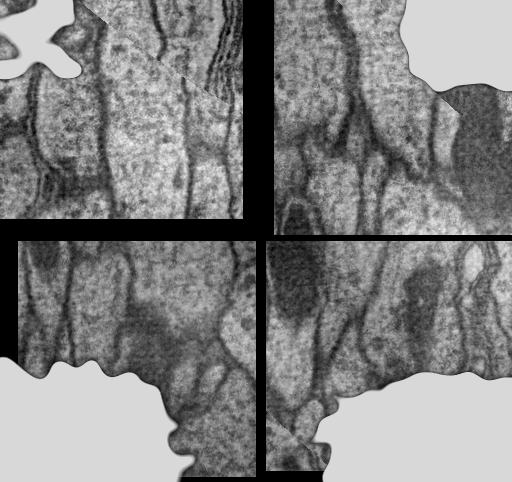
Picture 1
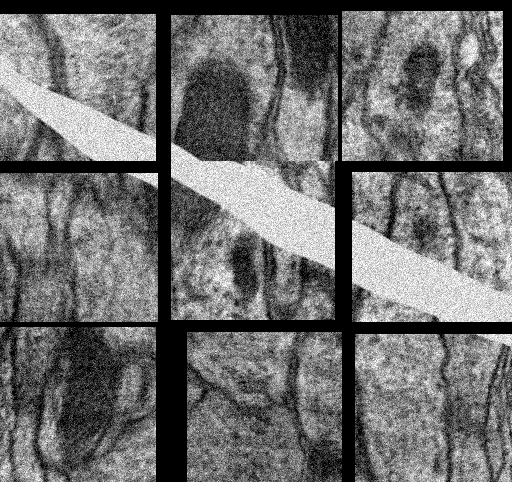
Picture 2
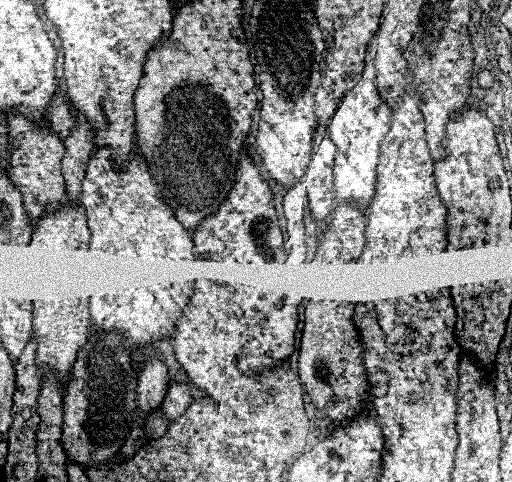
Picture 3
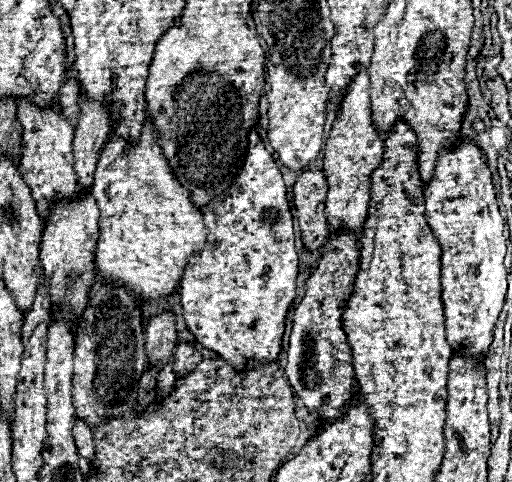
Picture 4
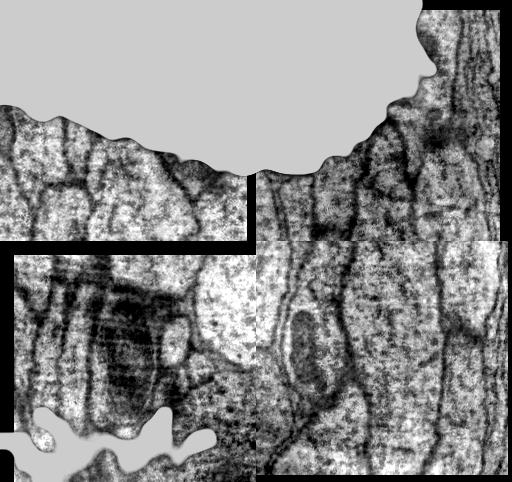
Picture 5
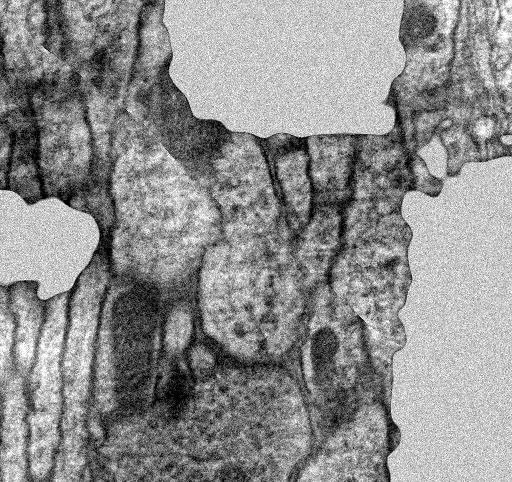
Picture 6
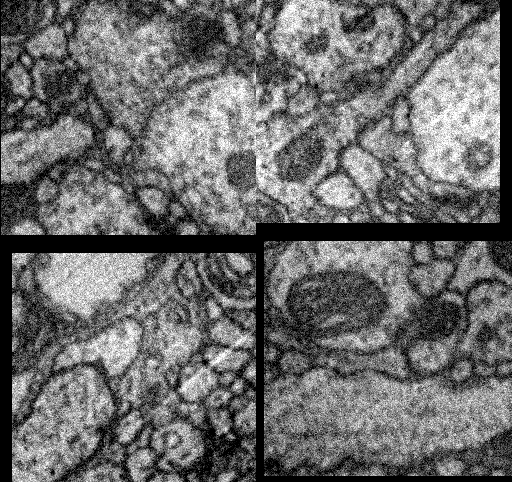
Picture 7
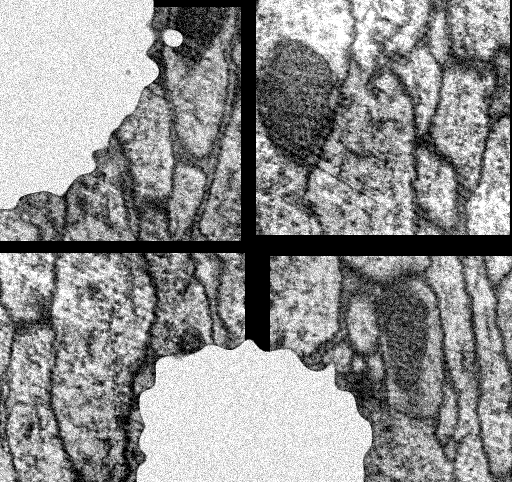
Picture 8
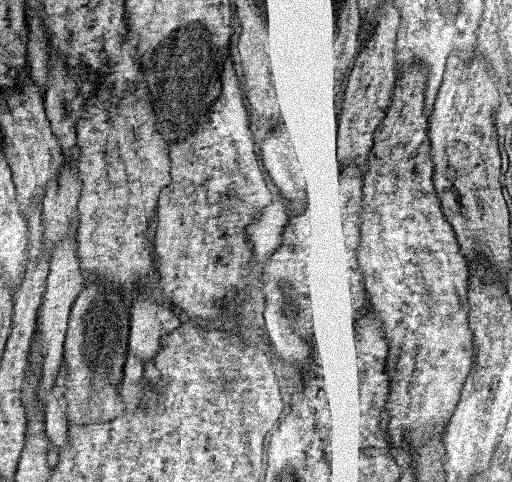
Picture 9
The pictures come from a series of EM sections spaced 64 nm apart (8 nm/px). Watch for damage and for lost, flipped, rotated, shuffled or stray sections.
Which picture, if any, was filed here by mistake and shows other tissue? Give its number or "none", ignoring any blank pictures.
7

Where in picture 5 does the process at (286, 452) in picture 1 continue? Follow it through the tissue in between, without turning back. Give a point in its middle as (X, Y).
(251, 293)

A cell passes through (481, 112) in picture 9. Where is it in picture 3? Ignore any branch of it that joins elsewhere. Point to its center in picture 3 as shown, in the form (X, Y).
(480, 241)

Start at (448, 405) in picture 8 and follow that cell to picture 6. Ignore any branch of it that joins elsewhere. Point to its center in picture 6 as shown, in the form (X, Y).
(97, 429)

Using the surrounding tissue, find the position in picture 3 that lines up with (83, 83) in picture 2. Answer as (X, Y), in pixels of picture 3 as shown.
(81, 89)

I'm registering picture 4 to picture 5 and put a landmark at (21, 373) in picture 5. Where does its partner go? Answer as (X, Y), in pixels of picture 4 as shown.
(8, 360)

